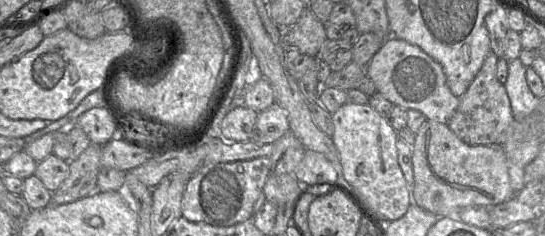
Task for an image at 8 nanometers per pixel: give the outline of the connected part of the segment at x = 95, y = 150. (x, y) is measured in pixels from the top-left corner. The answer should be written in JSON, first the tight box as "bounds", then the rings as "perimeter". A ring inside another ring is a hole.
{"bounds":[50,144,103,205],"perimeter":[[[91,144],[76,160],[69,162],[69,175],[60,187],[52,192],[50,205],[62,205],[75,202],[96,191],[97,177],[102,168],[102,147],[103,146]]]}

